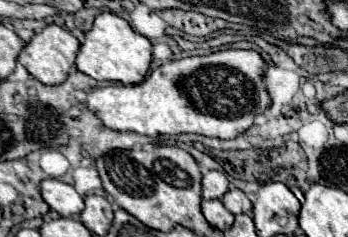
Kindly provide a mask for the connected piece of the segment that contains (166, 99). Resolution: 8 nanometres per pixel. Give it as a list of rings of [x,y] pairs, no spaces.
[[[224,49],[206,57],[186,57],[156,67],[142,83],[96,87],[84,105],[112,131],[134,131],[148,137],[198,133],[234,139],[270,105],[262,87],[262,67],[264,61],[256,51]]]

